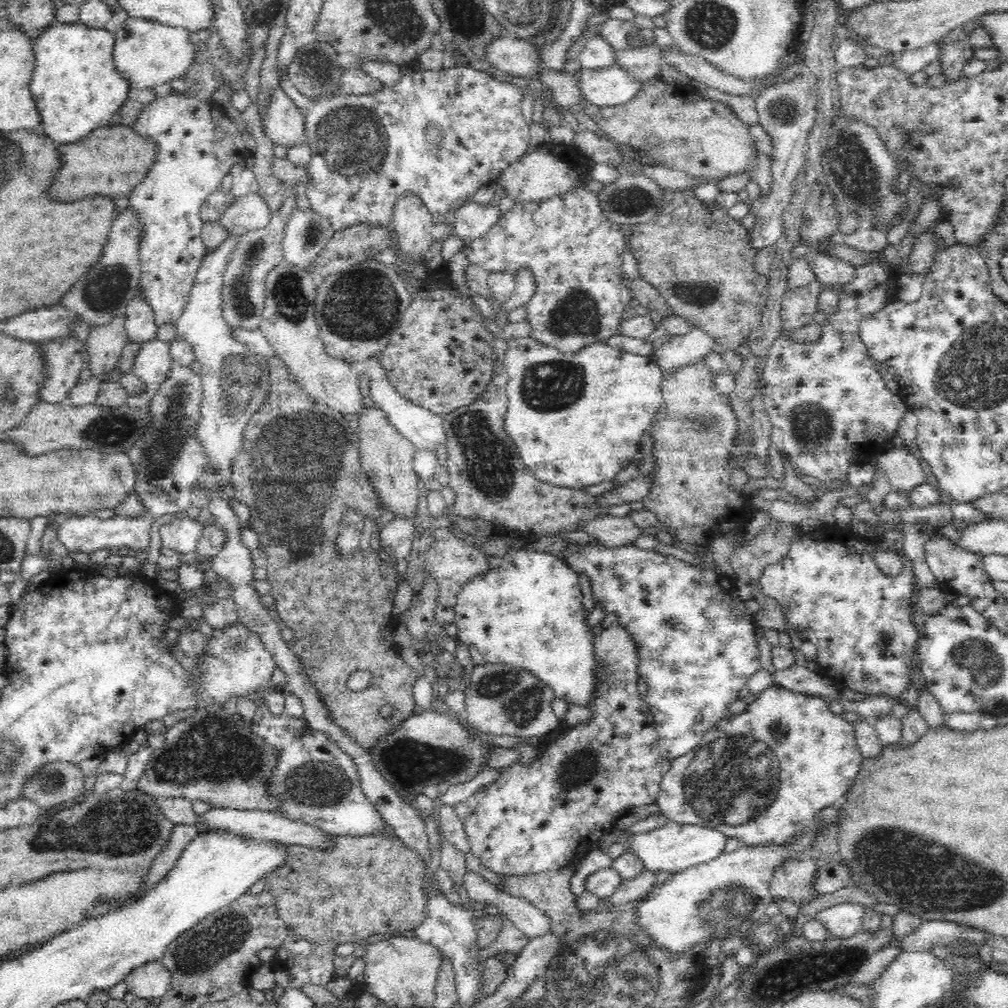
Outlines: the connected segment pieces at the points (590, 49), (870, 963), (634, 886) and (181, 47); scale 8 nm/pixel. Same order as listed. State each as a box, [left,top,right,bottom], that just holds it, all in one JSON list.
[[574,36,618,69],[850,940,902,986],[607,869,666,904],[114,17,198,89]]

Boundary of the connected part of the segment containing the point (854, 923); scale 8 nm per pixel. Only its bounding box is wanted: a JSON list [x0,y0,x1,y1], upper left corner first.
[814,902,867,938]

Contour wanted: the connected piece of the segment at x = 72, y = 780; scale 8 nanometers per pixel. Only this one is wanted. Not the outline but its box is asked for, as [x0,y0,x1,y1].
[22,761,84,812]

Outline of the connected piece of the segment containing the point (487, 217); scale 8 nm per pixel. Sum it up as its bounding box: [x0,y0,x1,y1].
[449,200,502,241]

